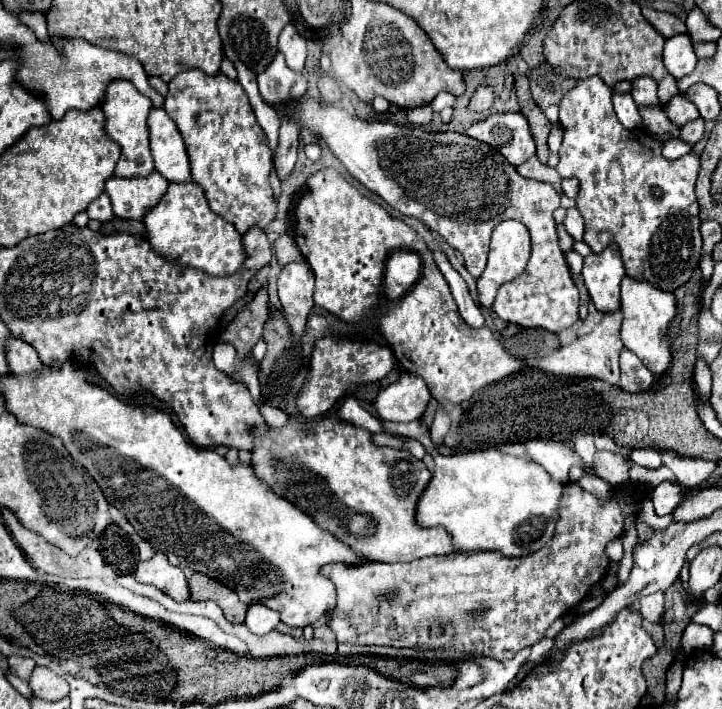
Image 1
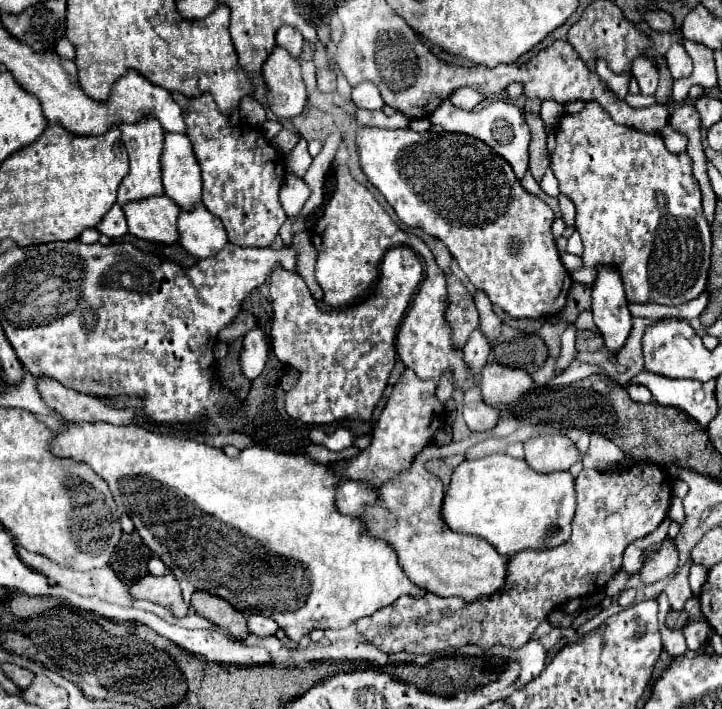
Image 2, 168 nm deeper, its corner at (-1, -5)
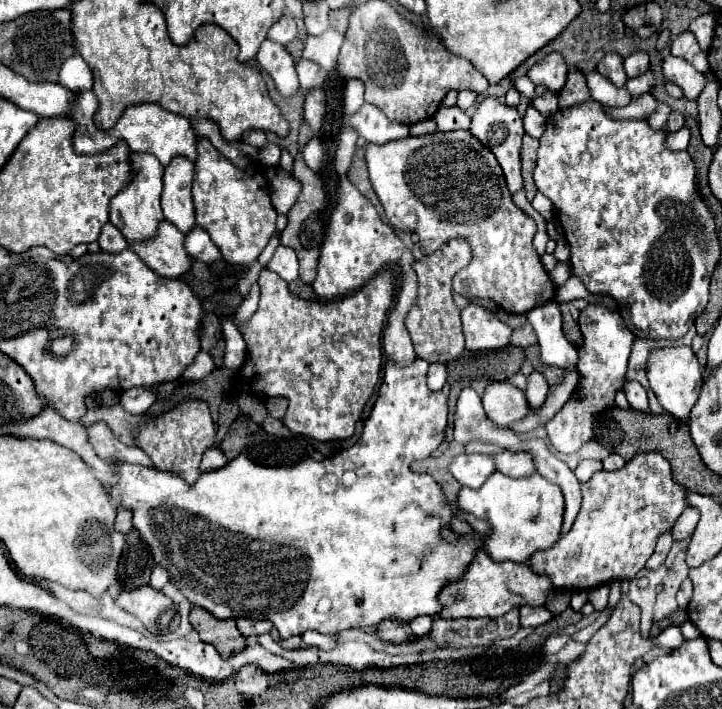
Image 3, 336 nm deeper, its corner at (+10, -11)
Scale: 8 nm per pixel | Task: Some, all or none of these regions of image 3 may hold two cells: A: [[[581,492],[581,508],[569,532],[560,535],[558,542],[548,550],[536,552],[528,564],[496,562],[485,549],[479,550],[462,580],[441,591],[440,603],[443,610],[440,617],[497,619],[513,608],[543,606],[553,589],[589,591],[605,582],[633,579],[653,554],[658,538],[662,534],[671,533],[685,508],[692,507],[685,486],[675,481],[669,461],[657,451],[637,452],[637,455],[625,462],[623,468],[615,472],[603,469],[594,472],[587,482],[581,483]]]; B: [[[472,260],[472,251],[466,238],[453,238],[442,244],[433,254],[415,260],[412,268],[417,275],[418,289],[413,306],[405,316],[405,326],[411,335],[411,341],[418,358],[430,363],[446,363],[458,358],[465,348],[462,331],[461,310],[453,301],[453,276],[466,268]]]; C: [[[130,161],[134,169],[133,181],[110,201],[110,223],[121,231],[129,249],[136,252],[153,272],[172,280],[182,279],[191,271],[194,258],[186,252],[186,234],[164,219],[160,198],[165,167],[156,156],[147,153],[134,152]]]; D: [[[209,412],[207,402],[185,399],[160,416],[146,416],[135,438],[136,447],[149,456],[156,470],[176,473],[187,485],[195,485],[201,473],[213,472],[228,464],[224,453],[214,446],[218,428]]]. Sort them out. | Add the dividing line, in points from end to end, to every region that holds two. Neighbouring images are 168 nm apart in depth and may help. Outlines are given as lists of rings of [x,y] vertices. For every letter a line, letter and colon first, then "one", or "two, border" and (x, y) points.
A: two, border (527, 565), (538, 573), (546, 575), (554, 588)
B: one
C: two, border (164, 219), (152, 238), (128, 245)
D: two, border (214, 446), (210, 447), (201, 456), (199, 469), (202, 472)

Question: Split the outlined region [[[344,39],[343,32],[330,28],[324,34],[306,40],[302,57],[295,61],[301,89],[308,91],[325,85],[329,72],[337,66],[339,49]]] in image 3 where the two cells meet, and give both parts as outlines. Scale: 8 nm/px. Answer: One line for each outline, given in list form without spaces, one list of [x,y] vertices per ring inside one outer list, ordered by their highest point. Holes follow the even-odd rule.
[[[330,28],[324,34],[309,37],[306,40],[302,57],[316,62],[317,65],[328,72],[333,71],[337,66],[339,49],[344,39],[345,34],[343,32]]]
[[[305,57],[295,61],[295,68],[300,88],[305,91],[325,85],[326,79],[328,79],[329,72],[327,70]]]

